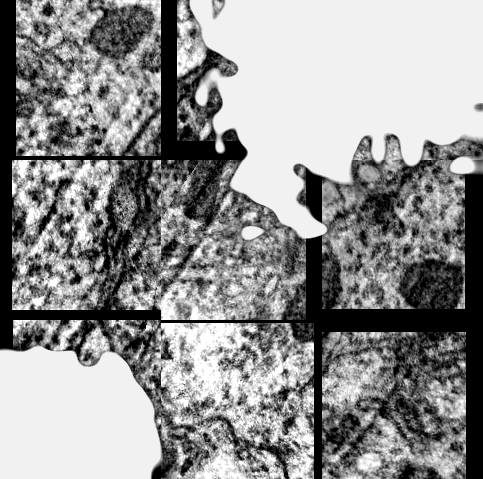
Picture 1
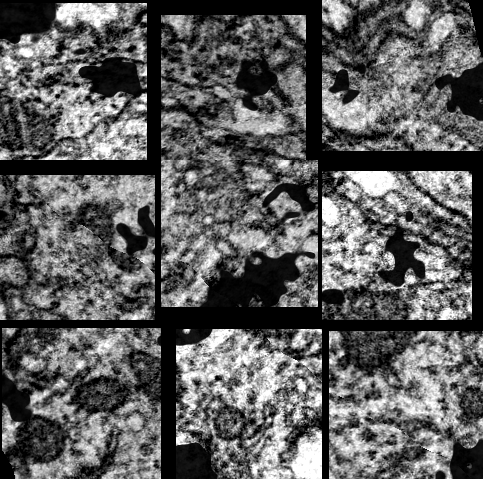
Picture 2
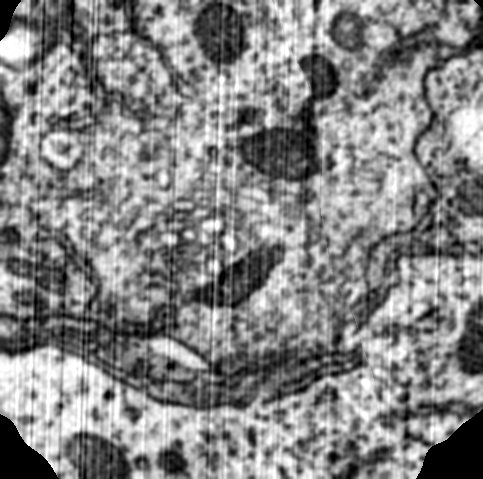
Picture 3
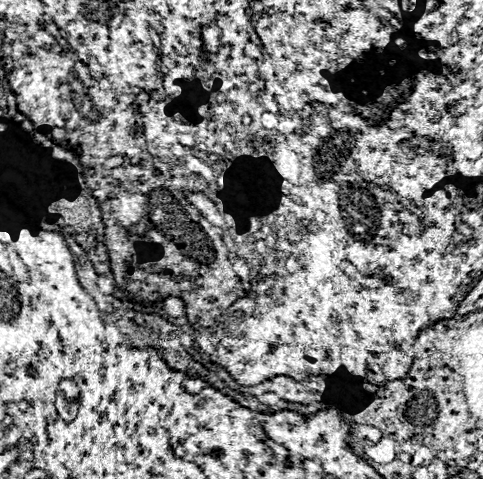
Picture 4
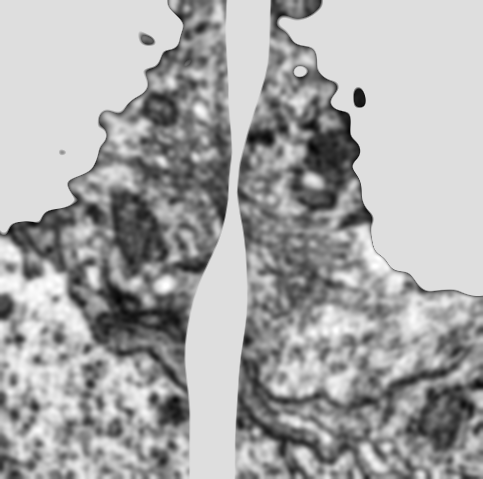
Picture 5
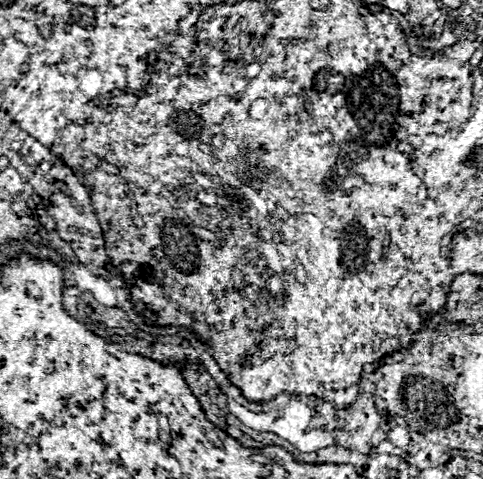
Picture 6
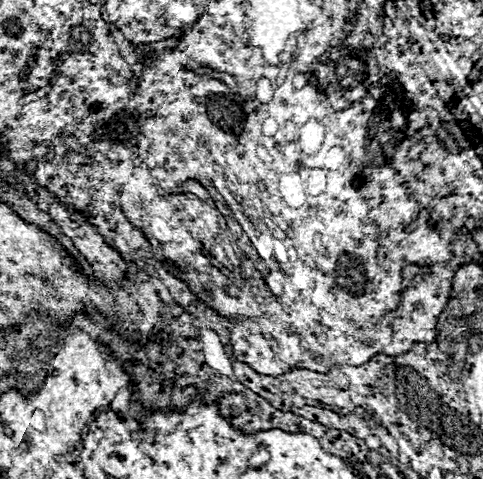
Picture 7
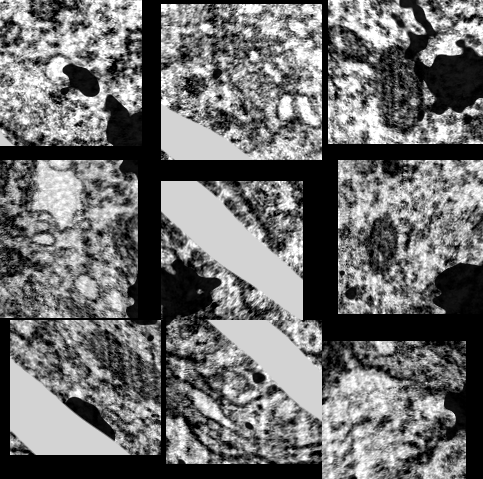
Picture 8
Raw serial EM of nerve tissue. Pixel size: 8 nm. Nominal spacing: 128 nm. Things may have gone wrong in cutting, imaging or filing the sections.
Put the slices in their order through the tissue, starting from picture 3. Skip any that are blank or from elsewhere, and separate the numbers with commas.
3, 1, 4, 5, 6, 8, 7, 2

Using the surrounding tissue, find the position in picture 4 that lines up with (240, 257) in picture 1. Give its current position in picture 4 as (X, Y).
(280, 244)

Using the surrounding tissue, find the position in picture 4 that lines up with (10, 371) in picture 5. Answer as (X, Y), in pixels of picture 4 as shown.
(29, 384)

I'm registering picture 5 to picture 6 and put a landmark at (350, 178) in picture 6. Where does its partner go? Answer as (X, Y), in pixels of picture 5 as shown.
(354, 190)

